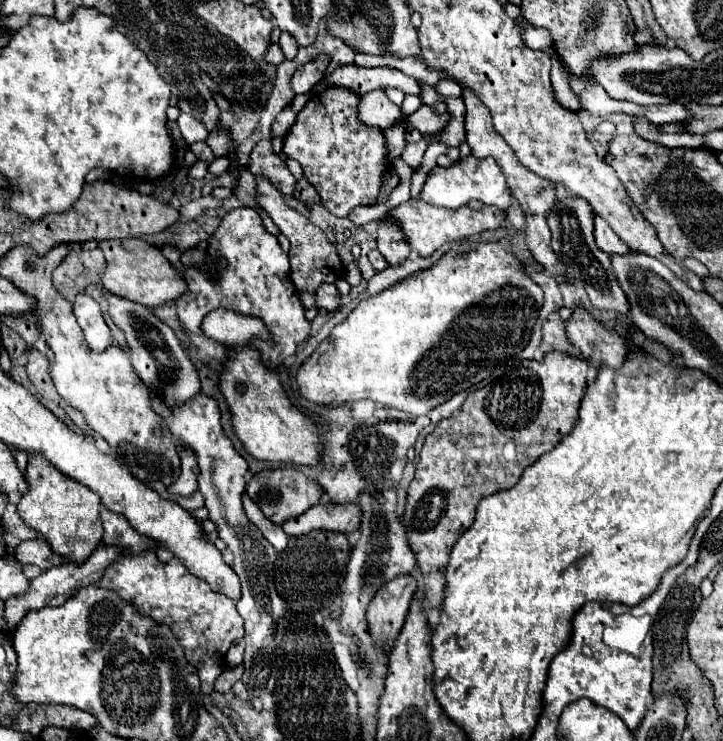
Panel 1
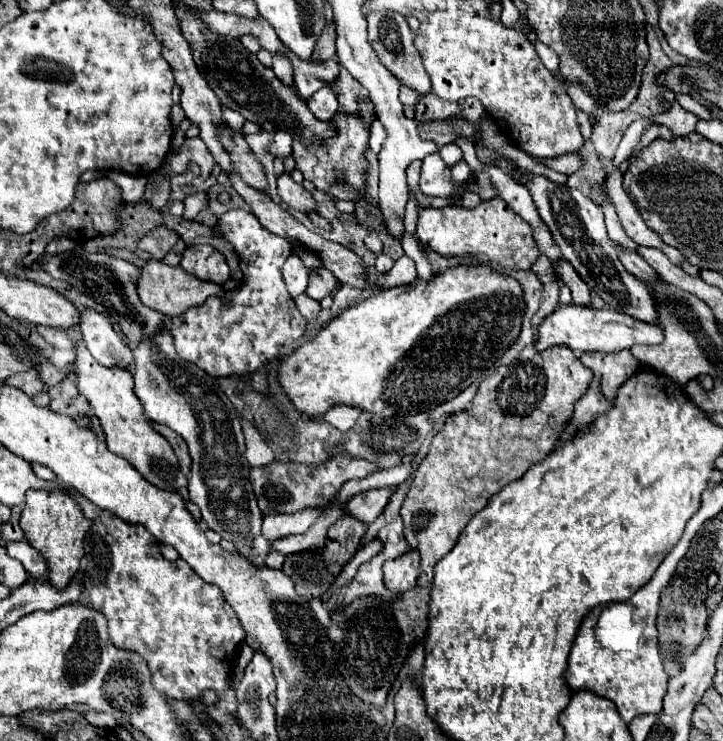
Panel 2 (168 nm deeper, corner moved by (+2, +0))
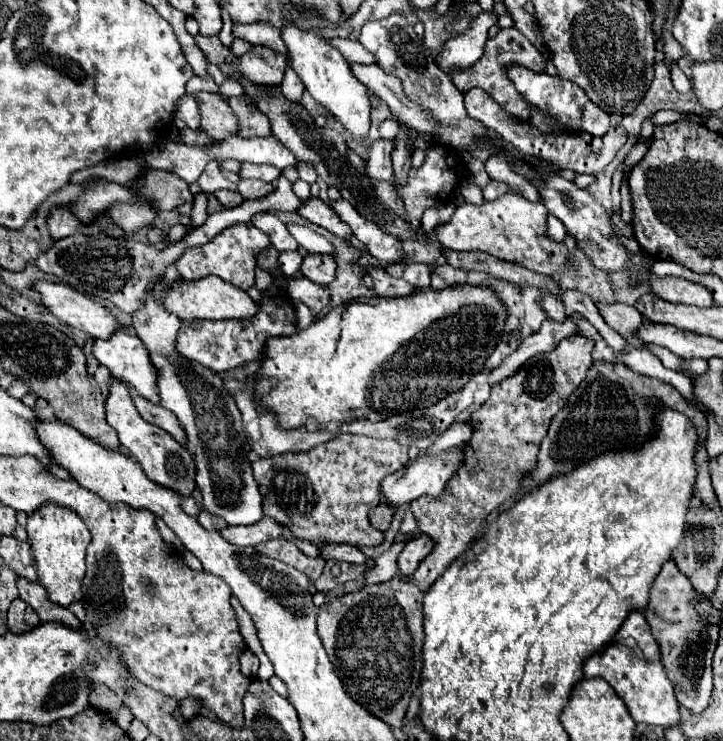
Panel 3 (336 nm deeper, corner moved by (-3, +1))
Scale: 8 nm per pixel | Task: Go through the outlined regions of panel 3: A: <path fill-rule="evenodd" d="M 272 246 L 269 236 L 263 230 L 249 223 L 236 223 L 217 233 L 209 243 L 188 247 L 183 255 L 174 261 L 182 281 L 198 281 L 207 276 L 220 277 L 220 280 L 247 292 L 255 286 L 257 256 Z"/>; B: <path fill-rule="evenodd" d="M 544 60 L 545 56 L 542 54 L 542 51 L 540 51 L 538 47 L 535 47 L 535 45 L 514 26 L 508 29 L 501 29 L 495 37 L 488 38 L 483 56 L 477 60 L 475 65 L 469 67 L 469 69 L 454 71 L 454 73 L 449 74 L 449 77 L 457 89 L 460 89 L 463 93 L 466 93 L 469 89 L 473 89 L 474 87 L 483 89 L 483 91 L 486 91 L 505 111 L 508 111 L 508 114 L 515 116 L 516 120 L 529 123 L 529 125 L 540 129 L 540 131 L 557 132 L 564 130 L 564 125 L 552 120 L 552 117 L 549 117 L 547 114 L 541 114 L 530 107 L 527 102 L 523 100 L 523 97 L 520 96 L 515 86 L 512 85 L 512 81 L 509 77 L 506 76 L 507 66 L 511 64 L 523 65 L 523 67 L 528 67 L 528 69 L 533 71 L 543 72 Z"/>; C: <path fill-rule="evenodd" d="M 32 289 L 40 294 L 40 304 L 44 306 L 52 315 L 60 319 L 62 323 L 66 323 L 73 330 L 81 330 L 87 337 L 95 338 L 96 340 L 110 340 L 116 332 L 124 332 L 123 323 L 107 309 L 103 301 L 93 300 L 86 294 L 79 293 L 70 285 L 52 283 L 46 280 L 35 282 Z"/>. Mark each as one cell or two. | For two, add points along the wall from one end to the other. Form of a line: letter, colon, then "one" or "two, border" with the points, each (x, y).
A: one
B: one
C: one

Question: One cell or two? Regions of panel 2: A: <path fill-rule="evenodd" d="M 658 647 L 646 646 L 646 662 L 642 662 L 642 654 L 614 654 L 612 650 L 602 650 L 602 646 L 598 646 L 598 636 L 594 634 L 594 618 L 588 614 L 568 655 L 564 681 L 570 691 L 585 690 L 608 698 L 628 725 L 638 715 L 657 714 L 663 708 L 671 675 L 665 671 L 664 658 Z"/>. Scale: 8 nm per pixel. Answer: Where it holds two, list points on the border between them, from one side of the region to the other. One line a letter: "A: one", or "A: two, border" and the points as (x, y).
A: one

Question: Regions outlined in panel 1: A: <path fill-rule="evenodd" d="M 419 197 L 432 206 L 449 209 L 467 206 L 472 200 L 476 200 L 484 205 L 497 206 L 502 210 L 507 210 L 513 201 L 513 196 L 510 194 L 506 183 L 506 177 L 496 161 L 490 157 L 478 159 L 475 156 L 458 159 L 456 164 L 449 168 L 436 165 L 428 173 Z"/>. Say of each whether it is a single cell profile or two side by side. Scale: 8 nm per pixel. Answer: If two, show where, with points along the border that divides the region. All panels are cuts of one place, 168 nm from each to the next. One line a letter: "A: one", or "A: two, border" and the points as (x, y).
A: one

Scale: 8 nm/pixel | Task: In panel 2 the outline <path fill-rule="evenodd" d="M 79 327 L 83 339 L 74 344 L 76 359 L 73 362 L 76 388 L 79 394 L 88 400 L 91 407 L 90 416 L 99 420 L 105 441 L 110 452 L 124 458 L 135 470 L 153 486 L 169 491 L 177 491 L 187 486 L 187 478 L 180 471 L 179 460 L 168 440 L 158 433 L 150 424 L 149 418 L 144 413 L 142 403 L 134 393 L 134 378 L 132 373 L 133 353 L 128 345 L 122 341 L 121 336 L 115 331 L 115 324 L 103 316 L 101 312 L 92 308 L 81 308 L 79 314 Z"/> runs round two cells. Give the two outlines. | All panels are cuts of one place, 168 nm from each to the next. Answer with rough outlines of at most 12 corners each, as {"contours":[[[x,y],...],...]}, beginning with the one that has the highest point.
{"contours":[[[81,308],[86,349],[107,367],[132,370],[133,353],[115,324]],[[74,344],[76,388],[110,452],[153,486],[187,486],[132,370]]]}

